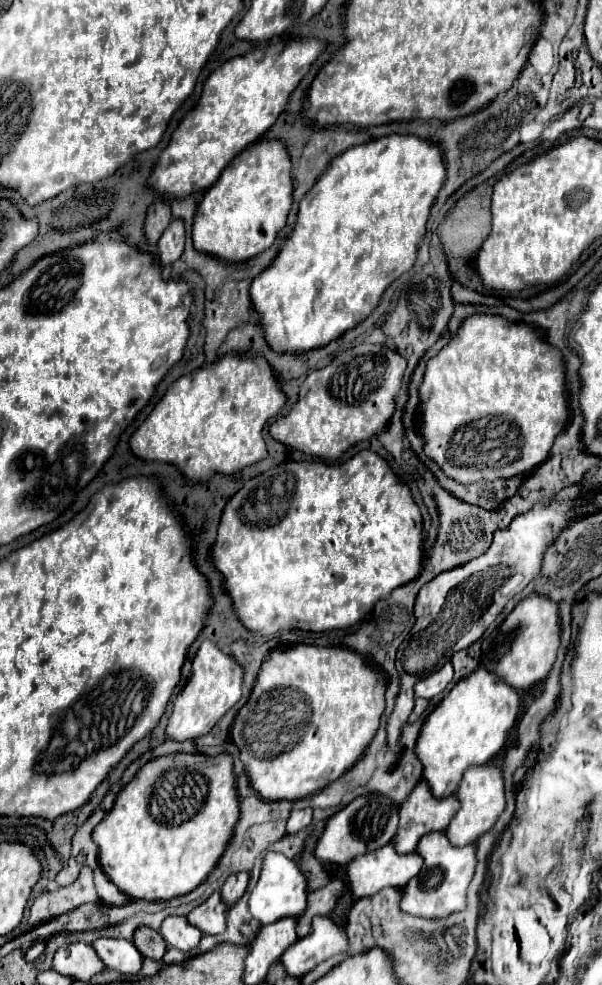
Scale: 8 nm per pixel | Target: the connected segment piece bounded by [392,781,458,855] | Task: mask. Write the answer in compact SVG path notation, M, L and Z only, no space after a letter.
M420 781L408 799L400 805L400 825L394 835L394 847L398 855L414 853L422 835L432 831L446 831L454 813L458 811L458 799L432 797L428 785Z

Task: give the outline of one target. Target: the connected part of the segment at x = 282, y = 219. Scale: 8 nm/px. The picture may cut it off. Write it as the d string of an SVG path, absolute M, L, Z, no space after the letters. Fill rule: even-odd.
M256 141L234 157L200 201L192 227L194 249L226 263L248 261L274 243L276 233L286 225L290 205L292 163L286 145L282 141Z

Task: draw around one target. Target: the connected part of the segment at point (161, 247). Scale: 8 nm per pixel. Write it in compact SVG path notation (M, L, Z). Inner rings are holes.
M172 221L166 229L166 233L158 241L158 255L156 261L160 265L170 265L176 259L180 259L184 251L184 225L182 221Z

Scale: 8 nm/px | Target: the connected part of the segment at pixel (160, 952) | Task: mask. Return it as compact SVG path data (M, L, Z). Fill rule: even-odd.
M140 927L134 935L134 945L138 947L138 951L144 955L144 957L150 957L150 959L156 959L160 961L166 953L166 941L164 937L150 929L150 927Z

